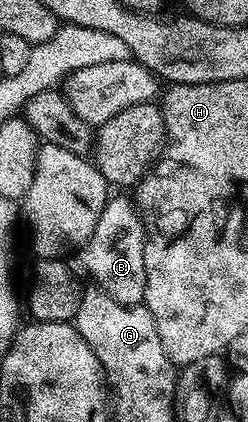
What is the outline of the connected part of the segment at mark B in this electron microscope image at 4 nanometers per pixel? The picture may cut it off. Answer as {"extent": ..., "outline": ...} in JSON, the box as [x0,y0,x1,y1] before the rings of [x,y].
{"extent":[81,196,147,305],"outline":[[[108,196],[105,207],[101,211],[101,219],[97,219],[97,227],[93,227],[93,235],[81,250],[83,261],[87,264],[87,273],[98,288],[117,299],[122,305],[141,305],[145,299],[145,243],[147,231],[143,228],[143,218],[135,208],[130,196]]]}

